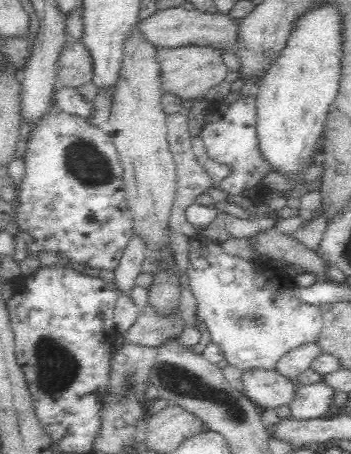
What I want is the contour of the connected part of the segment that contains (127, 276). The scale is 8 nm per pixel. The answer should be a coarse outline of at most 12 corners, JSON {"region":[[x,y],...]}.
{"region":[[134,232],[126,245],[114,285],[130,295],[143,272],[148,250],[145,237]]}

